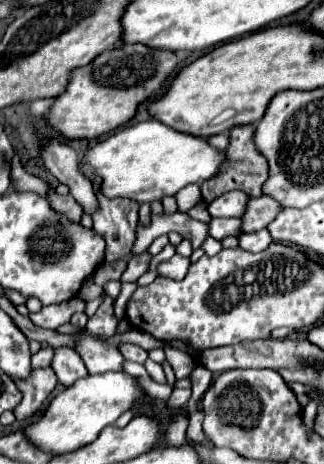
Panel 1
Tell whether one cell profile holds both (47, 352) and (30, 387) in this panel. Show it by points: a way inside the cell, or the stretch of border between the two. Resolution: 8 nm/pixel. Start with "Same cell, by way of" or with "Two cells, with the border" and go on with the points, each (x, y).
Two cells, with the border (32, 369), (50, 367)

